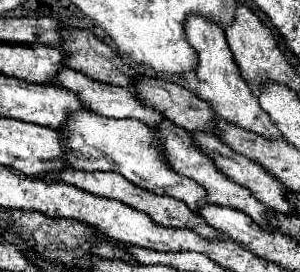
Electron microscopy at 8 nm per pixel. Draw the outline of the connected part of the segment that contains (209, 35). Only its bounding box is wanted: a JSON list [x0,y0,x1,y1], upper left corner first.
[185,17,281,139]

